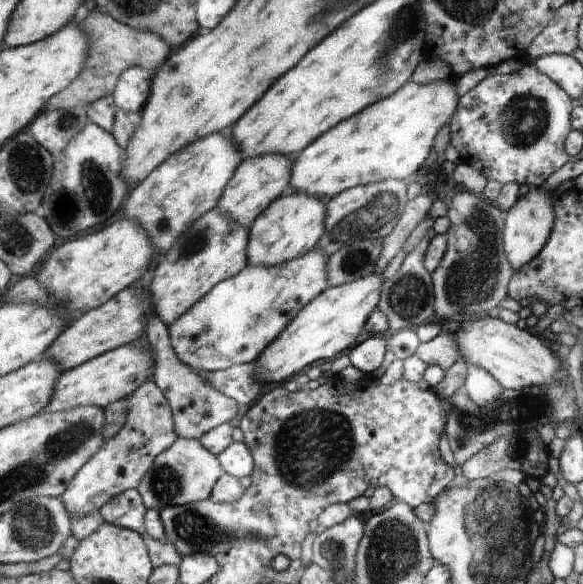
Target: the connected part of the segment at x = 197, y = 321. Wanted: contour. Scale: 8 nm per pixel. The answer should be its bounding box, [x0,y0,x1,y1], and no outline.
[167,247,328,371]

